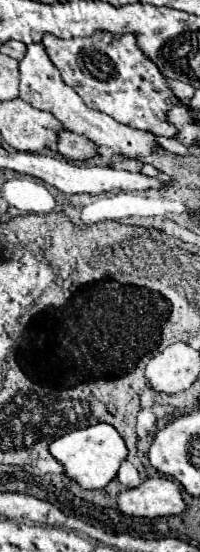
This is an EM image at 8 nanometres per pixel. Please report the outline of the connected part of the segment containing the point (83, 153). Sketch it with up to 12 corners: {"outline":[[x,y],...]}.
{"outline":[[70,130],[58,134],[56,148],[68,160],[88,160],[96,144]]}

